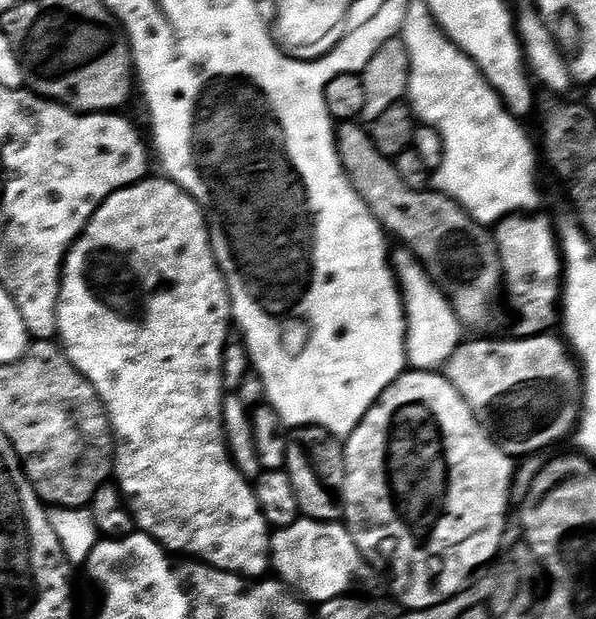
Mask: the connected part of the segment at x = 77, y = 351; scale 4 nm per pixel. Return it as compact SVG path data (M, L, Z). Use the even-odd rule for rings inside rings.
M147 176L136 186L116 190L93 213L93 219L85 226L81 237L65 255L65 264L61 268L61 295L57 305L59 342L73 367L95 388L109 414L109 425L113 428L115 439L115 482L132 513L134 523L170 552L178 550L181 553L178 555L192 556L216 570L240 574L242 578L250 580L261 580L271 570L271 527L259 508L256 489L251 485L250 479L241 475L239 468L229 457L229 446L225 442L223 428L221 365L223 348L231 337L229 326L231 330L233 322L229 289L213 251L205 211L182 186L176 186L164 176L153 177Z

